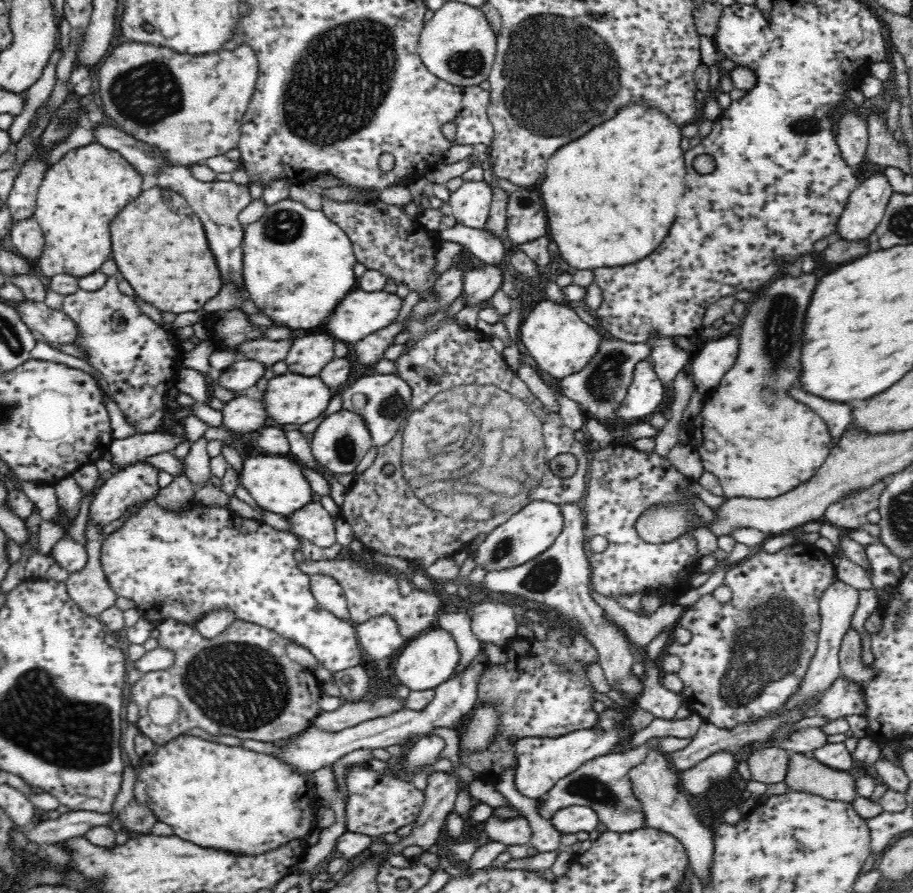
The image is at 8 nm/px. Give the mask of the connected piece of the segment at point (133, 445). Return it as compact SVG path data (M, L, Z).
M163 429L140 433L126 440L114 439L109 450L111 463L115 466L114 472L137 462L144 462L148 456L172 451L181 441L184 441L184 436L177 438L177 435L167 434Z

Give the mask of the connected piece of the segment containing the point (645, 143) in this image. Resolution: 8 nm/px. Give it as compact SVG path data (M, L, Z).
M636 102L624 106L608 122L602 122L552 154L541 190L552 240L562 252L561 262L568 262L574 268L592 269L627 265L644 258L662 242L676 220L676 202L686 176L681 127L655 106Z

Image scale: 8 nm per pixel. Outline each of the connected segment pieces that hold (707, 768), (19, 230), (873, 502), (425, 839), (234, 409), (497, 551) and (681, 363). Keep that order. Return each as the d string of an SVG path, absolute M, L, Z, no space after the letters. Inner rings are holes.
M720 752L710 758L698 762L692 768L680 773L683 794L695 797L706 792L710 786L715 786L722 778L726 778L734 768L735 757Z
M32 217L22 220L22 222L16 222L9 234L14 251L20 252L27 262L36 265L42 258L44 246L46 246L44 233L36 219Z
M886 481L876 482L872 488L852 494L832 506L828 506L824 520L841 530L860 529L866 523L866 514L879 507L880 495L884 492Z
M458 770L433 771L427 776L427 790L420 816L413 823L415 829L403 841L392 845L393 850L402 852L408 845L420 846L424 851L433 851L440 842L442 826L448 814L454 810L454 802L462 787Z
M240 395L224 404L222 414L223 426L234 433L259 433L272 423L264 401L258 401L248 395Z
M535 500L524 506L523 510L517 511L512 518L500 524L482 542L478 548L478 565L485 566L489 572L508 567L523 565L532 561L550 546L555 544L556 538L560 537L565 524L562 505L545 500Z
M652 338L648 344L654 347L650 358L654 362L654 370L665 388L672 388L676 376L688 364L691 354L672 345L672 338Z

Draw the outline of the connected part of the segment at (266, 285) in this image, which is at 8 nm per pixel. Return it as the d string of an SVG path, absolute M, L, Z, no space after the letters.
M290 198L280 200L274 204L268 205L267 211L255 222L248 224L244 228L244 240L243 240L243 251L244 251L244 285L246 285L247 296L258 305L264 308L264 312L274 318L274 320L280 320L284 322L286 326L290 326L292 330L300 330L300 328L314 328L318 326L326 316L328 312L344 298L344 294L354 291L357 286L357 278L354 275L354 265L357 263L357 258L354 254L352 241L350 237L338 226L331 218L328 218L322 210L314 210L308 208L302 202L296 202Z

